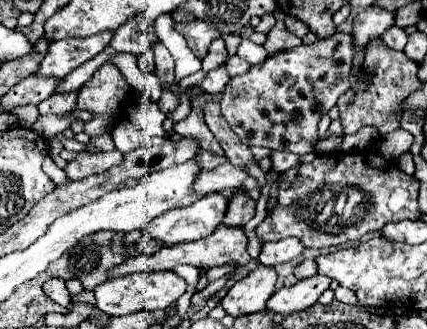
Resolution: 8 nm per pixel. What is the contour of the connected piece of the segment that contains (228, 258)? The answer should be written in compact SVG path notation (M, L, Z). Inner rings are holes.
M217 226L217 230L205 238L199 238L199 240L193 240L193 242L181 242L181 244L175 244L175 246L163 246L159 252L146 256L135 256L135 258L127 258L123 264L119 266L113 266L109 268L109 274L107 278L113 280L117 276L127 276L127 274L135 274L135 272L147 272L147 270L173 270L175 266L179 264L191 264L191 266L197 266L199 270L211 270L215 266L227 266L227 264L233 264L233 266L245 266L251 256L247 252L247 234L241 226Z

